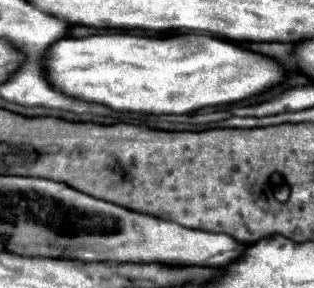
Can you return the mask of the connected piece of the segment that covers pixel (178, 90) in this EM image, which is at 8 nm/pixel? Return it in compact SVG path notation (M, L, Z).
M172 32L166 36L96 34L88 38L62 38L46 50L42 68L46 82L68 98L104 104L116 112L140 114L188 114L206 106L234 104L284 80L284 70L274 60L248 52L234 42L198 32Z

